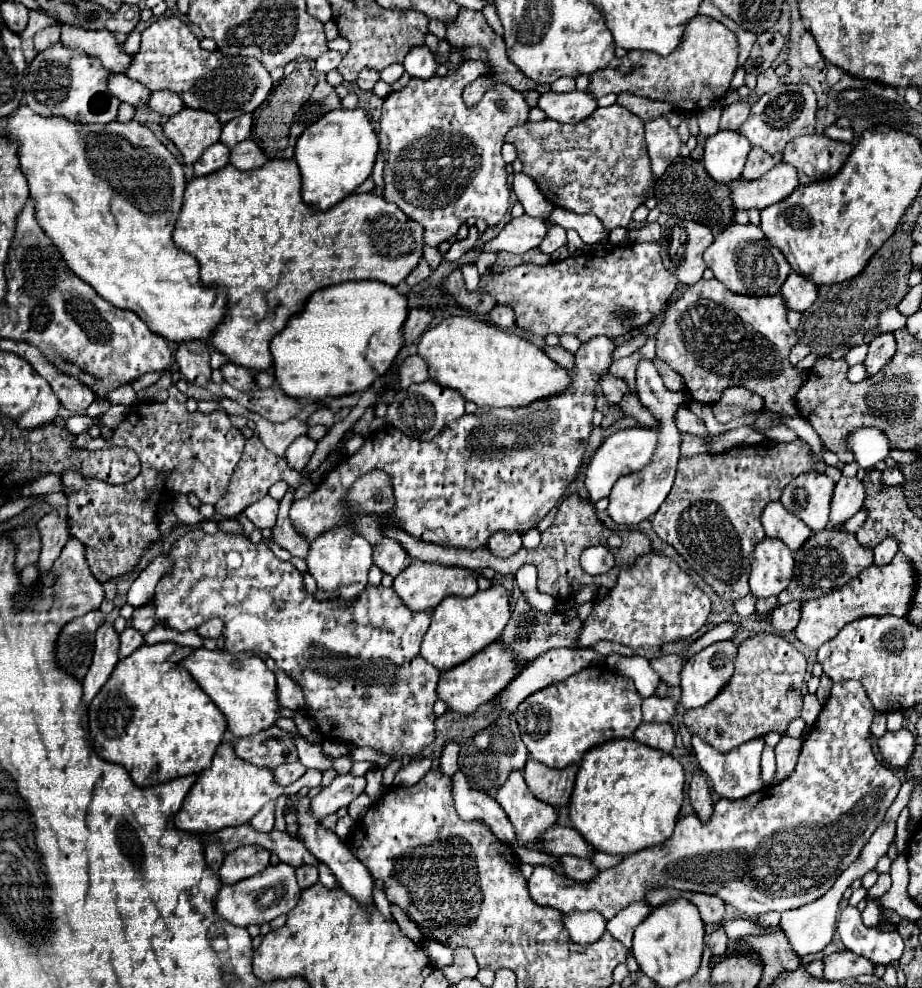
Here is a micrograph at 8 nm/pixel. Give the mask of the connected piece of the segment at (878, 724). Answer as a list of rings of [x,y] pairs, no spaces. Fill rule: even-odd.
[[[875,713],[875,719],[873,719],[873,723],[871,723],[871,733],[875,735],[875,737],[883,737],[883,733],[887,733],[887,719],[885,719],[885,715],[883,713]]]

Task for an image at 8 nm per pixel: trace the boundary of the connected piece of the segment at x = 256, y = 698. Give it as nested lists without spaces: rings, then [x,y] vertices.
[[[193,649],[187,659],[179,663],[185,667],[199,687],[211,697],[211,701],[221,709],[227,719],[227,727],[235,737],[249,737],[271,727],[279,715],[277,695],[275,695],[275,673],[267,669],[261,657],[247,657],[245,653],[229,653],[221,649]]]

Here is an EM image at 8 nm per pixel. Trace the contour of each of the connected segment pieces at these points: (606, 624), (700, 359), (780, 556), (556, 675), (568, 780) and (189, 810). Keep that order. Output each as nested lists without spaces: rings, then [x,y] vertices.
[[[649,553],[633,567],[625,567],[619,573],[617,585],[607,593],[607,597],[593,603],[593,613],[583,623],[579,643],[587,647],[605,639],[631,649],[655,649],[667,641],[697,633],[707,621],[709,611],[709,597],[689,581],[687,573],[683,573],[677,563],[659,553]]]
[[[701,279],[695,285],[691,285],[675,303],[669,303],[669,307],[665,309],[665,319],[657,333],[657,357],[685,379],[689,395],[699,403],[713,405],[715,401],[719,401],[721,393],[727,387],[739,385],[753,393],[759,393],[765,399],[765,409],[773,409],[775,413],[787,413],[795,417],[799,415],[795,411],[795,395],[803,385],[807,371],[797,369],[787,361],[791,347],[797,343],[797,335],[787,325],[785,315],[787,307],[779,295],[737,295],[725,289],[725,285],[717,279]]]
[[[761,539],[755,545],[749,587],[751,593],[759,597],[779,595],[793,577],[793,551],[779,539]]]
[[[549,649],[547,653],[539,655],[531,665],[527,665],[527,667],[519,673],[519,677],[515,677],[515,679],[507,685],[507,689],[503,689],[503,693],[499,695],[499,705],[501,705],[503,709],[507,709],[507,711],[513,713],[513,711],[517,709],[517,705],[519,705],[525,697],[529,697],[531,693],[535,693],[535,691],[539,691],[539,689],[543,689],[543,687],[547,687],[547,685],[551,685],[551,683],[563,681],[563,679],[567,679],[569,675],[573,675],[573,673],[577,673],[577,671],[589,667],[589,665],[601,663],[601,659],[603,659],[603,657],[599,657],[595,651],[587,651],[587,649],[579,649],[579,651],[577,651],[577,649]]]
[[[527,759],[523,775],[535,797],[543,799],[549,805],[561,807],[569,803],[577,769],[577,765],[569,765],[565,769],[551,769],[535,759]]]
[[[221,743],[217,747],[217,753],[213,757],[213,763],[209,769],[205,769],[197,783],[191,787],[187,793],[183,807],[179,813],[173,817],[173,823],[177,829],[187,831],[187,833],[215,833],[223,827],[235,827],[247,823],[259,809],[275,801],[279,793],[294,795],[303,787],[317,787],[321,784],[322,773],[317,770],[307,770],[306,773],[295,783],[287,787],[281,787],[273,781],[273,771],[271,769],[261,769],[257,765],[245,763],[239,759],[233,751],[231,743]]]

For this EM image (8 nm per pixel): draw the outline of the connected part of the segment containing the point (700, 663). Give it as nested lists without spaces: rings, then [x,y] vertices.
[[[717,641],[695,653],[681,669],[681,705],[697,709],[707,705],[733,675],[733,641]]]

